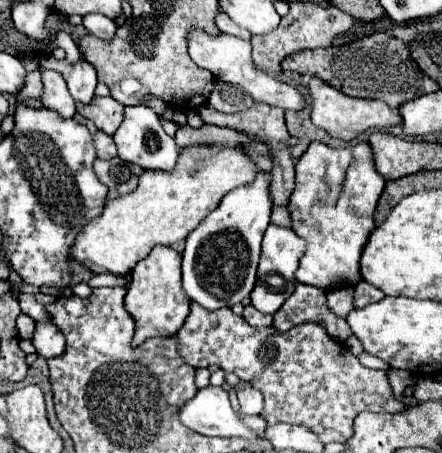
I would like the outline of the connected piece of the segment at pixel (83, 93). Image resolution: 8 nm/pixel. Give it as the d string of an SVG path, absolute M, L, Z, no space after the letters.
M47 57L47 59L41 59L43 67L45 63L53 63L51 67L55 71L61 71L65 81L67 81L67 87L69 87L69 93L75 101L79 103L91 103L93 95L95 95L95 87L97 87L97 75L95 75L95 67L91 63L87 63L85 59L81 59L79 63L75 65L67 65L67 61L57 61L53 57Z

